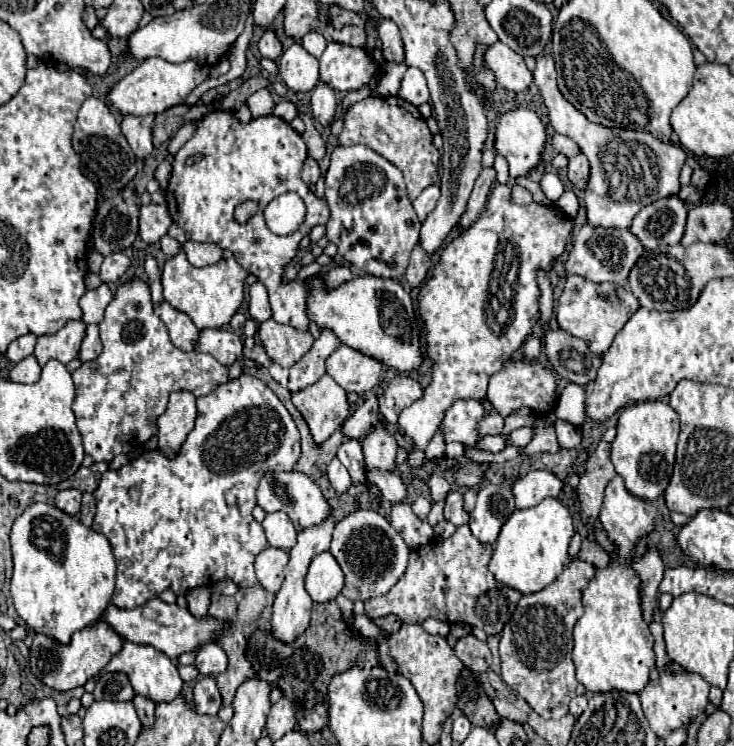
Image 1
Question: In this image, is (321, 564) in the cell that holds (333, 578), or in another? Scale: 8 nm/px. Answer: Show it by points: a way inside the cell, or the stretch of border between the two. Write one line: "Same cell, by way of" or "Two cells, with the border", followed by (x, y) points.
Same cell, by way of (329, 570)

